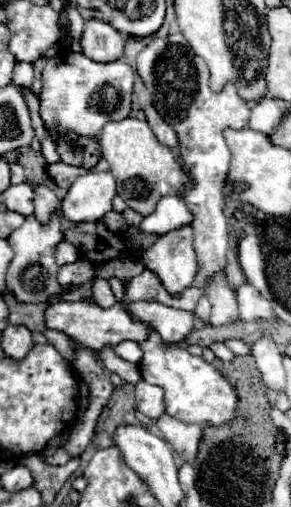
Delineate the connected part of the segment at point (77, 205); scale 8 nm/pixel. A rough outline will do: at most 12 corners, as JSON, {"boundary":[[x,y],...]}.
{"boundary":[[112,172],[80,176],[62,214],[100,220],[118,196]]}

